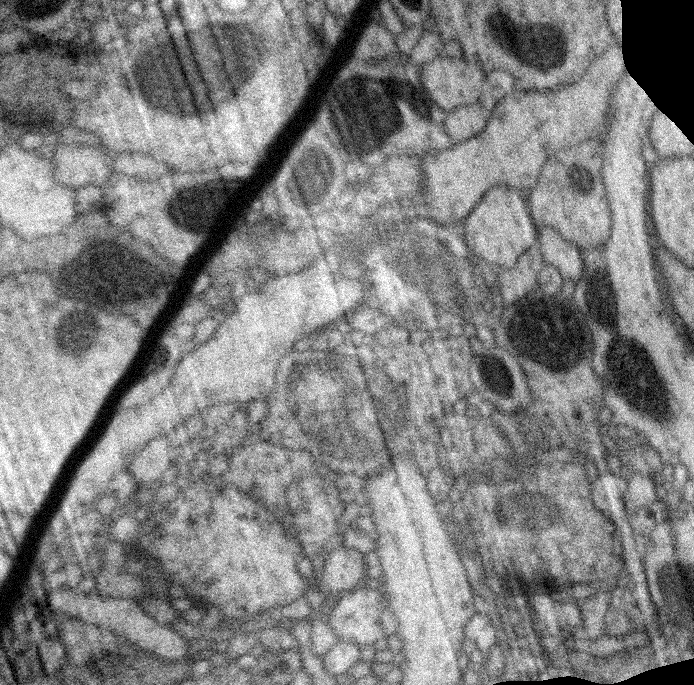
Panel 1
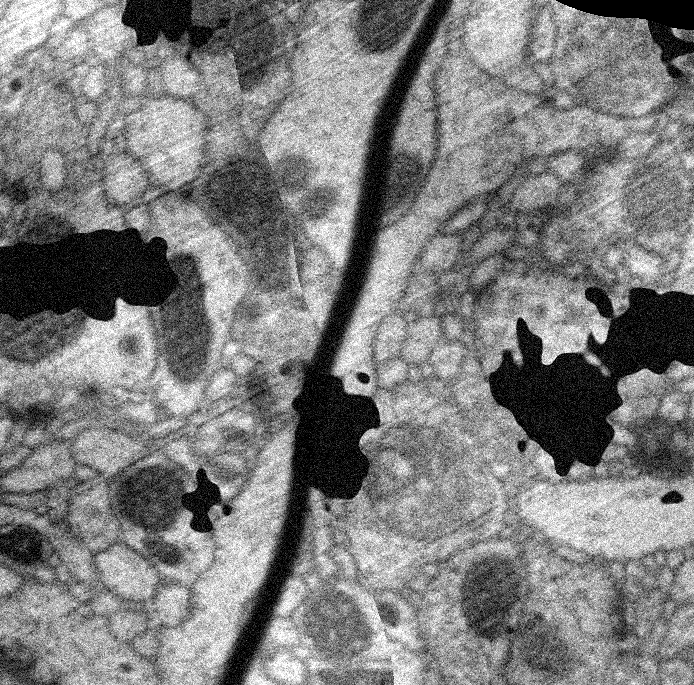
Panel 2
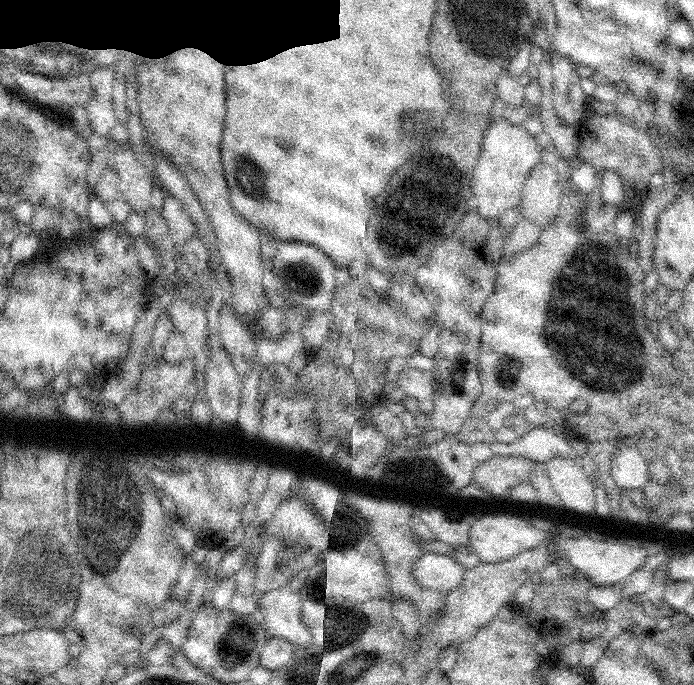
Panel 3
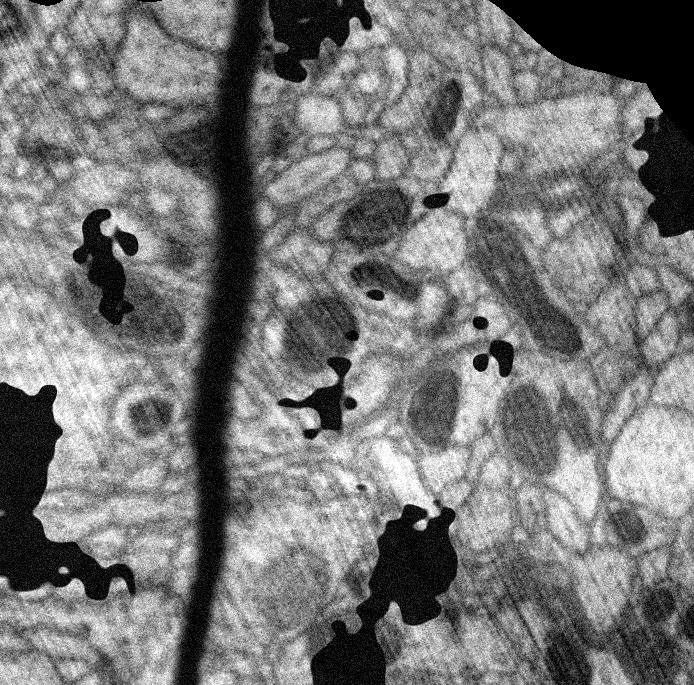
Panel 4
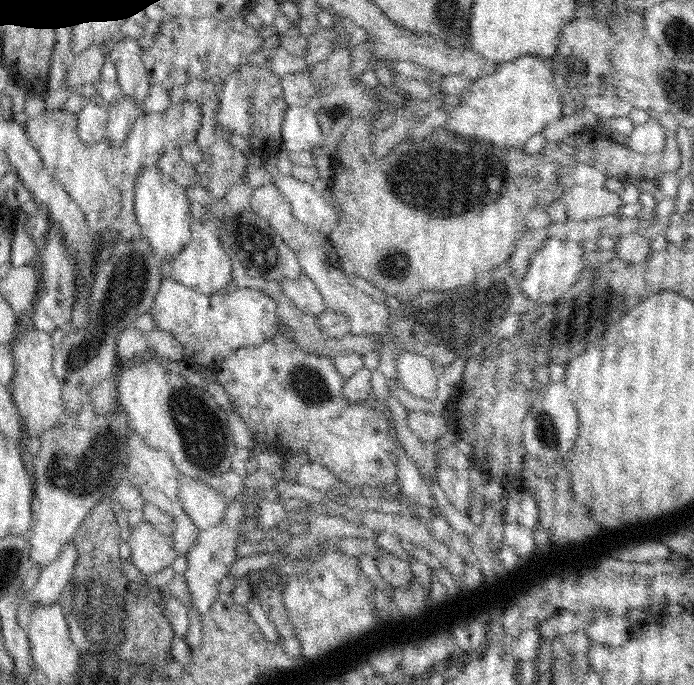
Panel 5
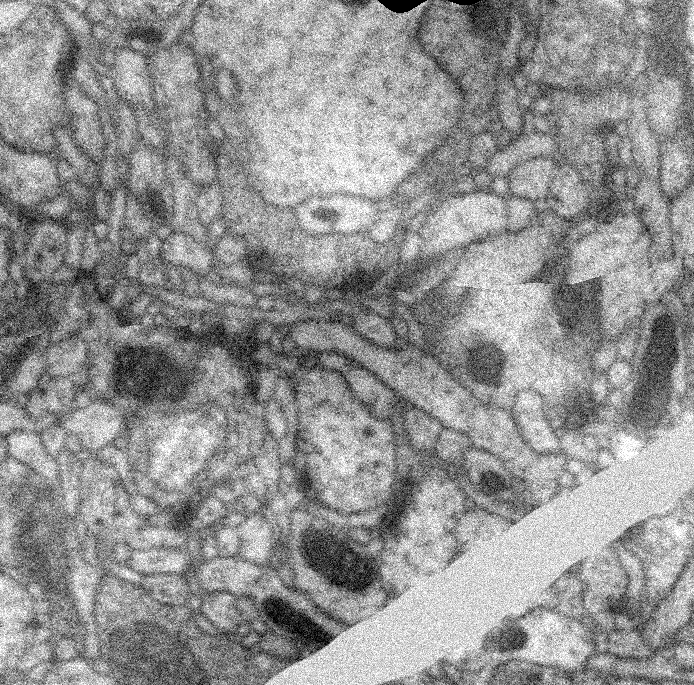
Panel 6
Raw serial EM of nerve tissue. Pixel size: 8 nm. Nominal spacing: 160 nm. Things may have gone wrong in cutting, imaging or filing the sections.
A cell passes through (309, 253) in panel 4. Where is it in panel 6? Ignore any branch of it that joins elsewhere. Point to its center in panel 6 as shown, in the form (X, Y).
(452, 447)

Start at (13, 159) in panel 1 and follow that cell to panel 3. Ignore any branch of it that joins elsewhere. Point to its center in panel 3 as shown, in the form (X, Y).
(508, 153)

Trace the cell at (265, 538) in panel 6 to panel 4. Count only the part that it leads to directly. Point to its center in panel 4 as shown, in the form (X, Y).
(449, 465)

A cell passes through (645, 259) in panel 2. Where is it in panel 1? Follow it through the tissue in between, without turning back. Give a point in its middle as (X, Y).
(124, 616)

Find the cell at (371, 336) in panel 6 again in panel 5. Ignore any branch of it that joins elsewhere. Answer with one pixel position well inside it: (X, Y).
(418, 376)

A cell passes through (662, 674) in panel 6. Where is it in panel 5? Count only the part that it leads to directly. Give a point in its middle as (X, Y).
(127, 55)

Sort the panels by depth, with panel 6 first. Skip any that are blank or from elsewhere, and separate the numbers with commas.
6, 5, 4, 3, 2, 1

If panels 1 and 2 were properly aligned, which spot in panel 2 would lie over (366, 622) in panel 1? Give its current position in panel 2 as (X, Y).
(620, 458)

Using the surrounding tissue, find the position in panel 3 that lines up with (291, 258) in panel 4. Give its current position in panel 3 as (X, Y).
(472, 455)

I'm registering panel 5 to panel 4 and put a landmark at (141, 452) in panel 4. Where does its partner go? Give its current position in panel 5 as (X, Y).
(545, 483)

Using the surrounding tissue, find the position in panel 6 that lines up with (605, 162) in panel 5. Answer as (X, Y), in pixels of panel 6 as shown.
(582, 170)

